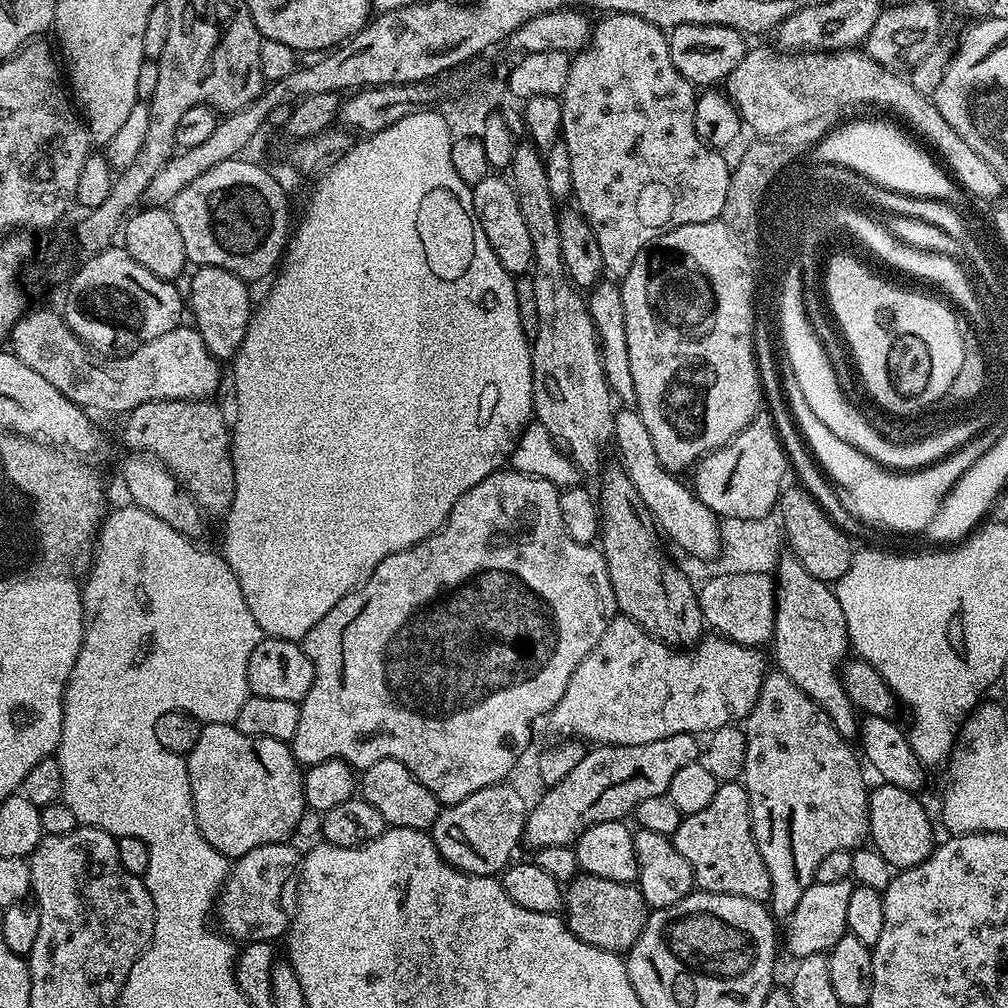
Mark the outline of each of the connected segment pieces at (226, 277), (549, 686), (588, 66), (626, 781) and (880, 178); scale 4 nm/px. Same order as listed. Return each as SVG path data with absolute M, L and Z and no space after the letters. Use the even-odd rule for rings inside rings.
M200 266L195 271L188 284L188 292L186 288L186 304L190 309L190 320L191 316L193 320L191 323L200 332L210 355L220 362L231 361L252 320L254 300L252 304L249 285L242 278L230 274L230 270Z
M505 466L499 472L482 478L482 482L478 482L478 486L474 486L469 492L462 494L462 498L458 498L458 502L454 502L450 514L444 520L444 525L437 532L431 532L429 536L422 538L422 542L418 542L406 550L398 550L398 554L390 554L390 558L382 558L382 562L378 562L374 574L370 574L370 578L366 578L364 584L355 588L350 594L346 594L346 598L342 598L338 602L338 606L334 606L334 610L330 610L330 614L326 614L326 618L322 618L322 622L318 622L318 626L314 626L305 634L302 647L314 666L314 682L303 700L299 701L298 730L290 742L297 764L307 766L327 760L345 760L352 768L363 770L374 766L374 762L394 758L398 762L402 762L402 766L406 766L406 770L410 770L410 774L414 774L414 778L418 778L418 782L422 782L422 786L426 786L426 790L430 790L430 794L434 794L434 798L444 806L462 802L462 798L470 798L470 794L474 794L486 786L509 779L508 771L519 762L520 755L527 750L528 743L532 740L532 723L539 716L544 718L551 713L553 706L562 698L562 694L566 694L566 682L570 682L570 674L574 674L574 670L578 670L578 662L582 662L582 658L586 658L586 654L590 654L590 650L594 650L594 646L598 646L602 634L606 634L606 626L610 626L610 622L615 620L618 615L614 590L610 586L610 574L606 570L604 553L600 551L599 547L592 544L574 542L574 538L570 538L570 534L566 534L566 526L562 526L562 510L558 506L560 494L561 489L557 488L554 482L546 482L546 478L541 476L522 474L511 466ZM519 520L525 520L528 523L528 533L521 540L496 540L496 528L512 528Z
M610 12L599 17L600 21L593 23L590 28L590 35L587 44L579 49L571 57L572 65L570 66L570 75L566 78L566 90L562 90L562 94L558 97L561 104L561 128L562 142L566 146L566 150L570 150L570 178L572 179L572 196L574 197L575 207L583 214L584 220L590 226L590 230L594 230L594 238L598 238L598 246L602 250L602 262L604 263L604 271L609 277L622 278L630 270L630 266L634 266L634 258L638 258L638 250L642 250L652 240L658 239L664 232L668 232L672 228L678 226L686 226L687 224L697 224L698 222L710 222L711 220L719 220L723 217L723 207L726 205L727 187L730 186L731 171L730 160L724 157L723 151L711 148L698 134L698 130L694 126L694 118L696 117L696 97L697 89L686 78L682 78L682 74L678 74L678 66L674 66L674 58L670 58L670 46L665 29L654 26L650 22L646 22L646 18L638 18L638 14L626 14L625 12Z
M674 734L670 738L662 738L658 742L646 742L642 746L622 746L621 744L606 744L603 746L593 747L591 750L585 751L582 762L578 762L578 766L574 766L574 770L570 770L570 774L566 774L566 778L562 778L562 782L545 787L544 793L540 796L540 801L537 804L531 805L528 821L524 824L524 839L525 845L529 844L532 850L538 848L549 848L550 846L572 846L579 840L580 835L586 831L590 825L598 822L610 822L611 820L624 820L631 817L636 811L638 802L643 802L645 798L658 798L667 793L670 782L674 778L674 774L678 774L678 770L682 770L682 766L687 764L695 764L700 759L701 741L693 734Z
M854 118L831 129L811 149L811 159L818 164L830 164L832 166L846 167L860 175L870 179L875 185L889 192L902 193L913 197L922 197L960 208L964 200L967 201L967 194L957 184L947 169L933 156L933 153L926 149L919 141L916 141L899 123L891 119L884 120L860 120Z

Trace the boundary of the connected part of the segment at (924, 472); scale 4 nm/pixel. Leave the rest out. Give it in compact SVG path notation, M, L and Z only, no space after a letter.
M785 358L779 362L780 384L784 387L782 395L787 400L796 427L799 428L809 451L815 456L817 464L824 470L828 480L837 489L842 490L843 495L852 504L854 502L860 508L868 507L868 512L872 515L871 519L877 525L882 520L888 520L888 530L893 533L923 533L934 518L934 514L940 509L940 501L944 499L946 494L944 484L948 484L948 480L953 480L956 484L958 478L962 478L962 474L966 474L966 470L970 470L970 466L974 466L974 462L978 462L976 456L982 458L982 454L986 454L984 448L990 450L988 444L994 446L992 436L996 436L996 432L1000 432L999 424L993 425L986 436L979 432L969 432L962 441L962 446L958 446L958 450L946 454L946 458L940 460L940 467L936 467L935 470L930 467L917 468L914 472L889 470L883 468L878 462L866 458L866 454L862 454L862 450L854 450L854 446L842 442L842 438L835 436L819 420L818 414L814 414L814 410L810 410L810 406L806 406L806 398L802 398L802 389L798 386L797 378L794 378L794 370L791 369L790 362Z

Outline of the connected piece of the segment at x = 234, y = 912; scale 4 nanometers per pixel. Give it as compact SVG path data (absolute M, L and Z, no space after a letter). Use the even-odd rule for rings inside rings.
M292 842L282 844L263 844L246 855L239 857L231 865L228 879L225 880L223 888L220 889L219 897L214 905L215 919L220 919L219 927L225 936L236 942L276 942L283 937L290 927L290 912L284 909L284 887L292 876L292 871L298 868L298 856L296 860L296 848Z

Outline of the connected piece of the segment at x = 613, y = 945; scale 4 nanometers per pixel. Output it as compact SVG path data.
M580 874L567 885L564 894L563 915L569 930L582 942L607 952L627 953L642 934L649 911L635 883L610 882L610 878Z

